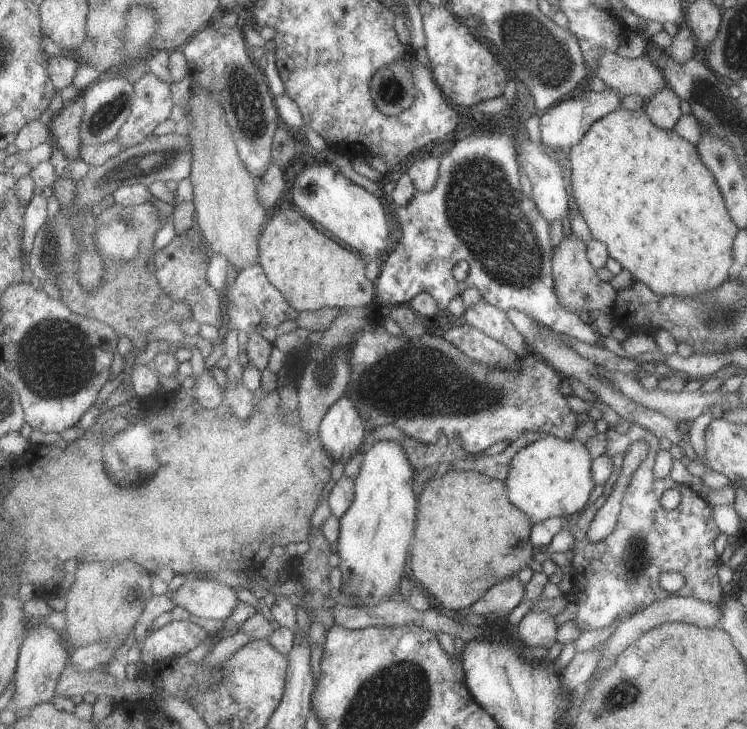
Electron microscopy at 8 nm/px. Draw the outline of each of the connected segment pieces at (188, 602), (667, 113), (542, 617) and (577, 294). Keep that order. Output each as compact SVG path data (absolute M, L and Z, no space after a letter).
M211 579L186 580L181 588L168 595L175 606L212 620L228 620L241 602L238 590Z
M669 87L662 88L658 94L650 97L646 106L650 120L662 129L672 130L678 122L681 111L681 98Z
M530 611L519 624L520 638L531 648L546 646L550 649L559 640L560 627L550 612Z
M574 234L561 240L554 260L554 270L556 275L556 290L562 300L562 306L574 314L580 314L582 310L590 310L593 314L612 313L616 290L609 282L602 282L594 270L594 266L588 262L586 243Z

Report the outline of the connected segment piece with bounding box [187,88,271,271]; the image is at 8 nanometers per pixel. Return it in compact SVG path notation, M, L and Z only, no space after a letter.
M194 88L194 98L190 102L192 110L187 112L189 121L190 142L194 152L194 168L192 168L191 182L194 188L194 201L198 209L198 225L208 241L208 247L213 254L222 254L230 258L240 271L250 268L260 262L261 238L264 234L266 224L271 218L270 209L264 208L258 196L258 178L250 172L248 165L241 156L241 152L234 136L234 128L228 120L226 108L218 104L210 92L204 88Z

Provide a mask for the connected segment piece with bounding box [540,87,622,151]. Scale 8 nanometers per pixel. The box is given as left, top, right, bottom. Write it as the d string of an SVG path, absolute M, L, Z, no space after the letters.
M609 87L604 92L591 91L589 88L584 90L578 97L570 97L570 100L563 100L559 105L551 107L543 115L540 123L542 140L552 146L562 150L569 150L584 138L590 126L596 120L600 120L606 114L622 109L622 96Z

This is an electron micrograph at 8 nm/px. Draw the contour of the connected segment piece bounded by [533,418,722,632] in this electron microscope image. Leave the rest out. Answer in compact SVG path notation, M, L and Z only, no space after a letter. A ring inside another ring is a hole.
M621 418L616 424L609 425L606 436L604 455L612 459L612 474L604 484L602 495L583 514L574 513L569 517L535 522L533 530L533 543L538 549L543 546L547 548L562 530L570 530L574 536L571 590L575 595L572 608L577 613L575 620L578 628L582 628L583 632L607 629L616 620L631 617L664 597L692 597L711 605L722 604L722 587L716 571L720 562L714 548L714 541L721 530L712 518L713 506L700 498L700 494L696 494L692 487L678 483L670 476L660 480L654 478L652 470L660 450L660 441L650 430ZM640 438L648 440L650 444L648 458L632 474L621 501L615 528L600 542L592 543L586 536L590 522L612 494L629 444ZM670 488L680 492L681 502L674 510L667 511L660 504L660 497ZM672 571L680 572L686 582L680 590L668 592L660 587L660 574Z

